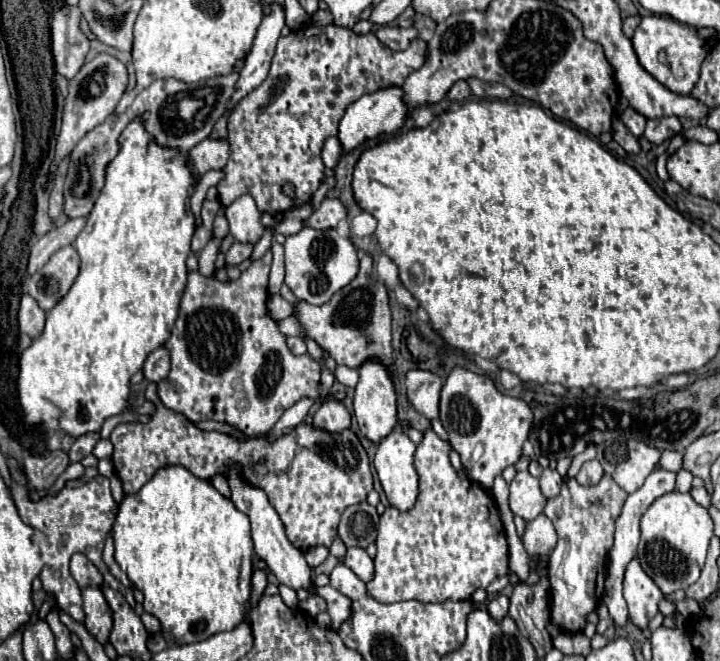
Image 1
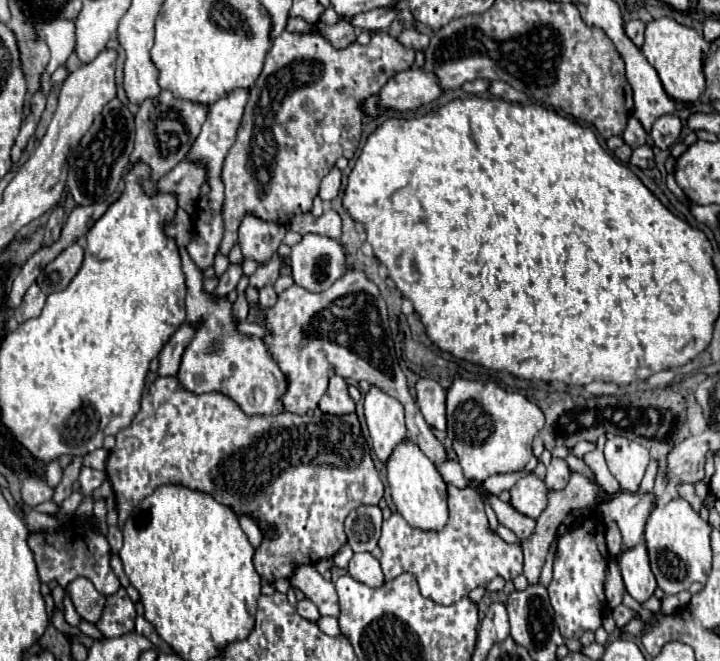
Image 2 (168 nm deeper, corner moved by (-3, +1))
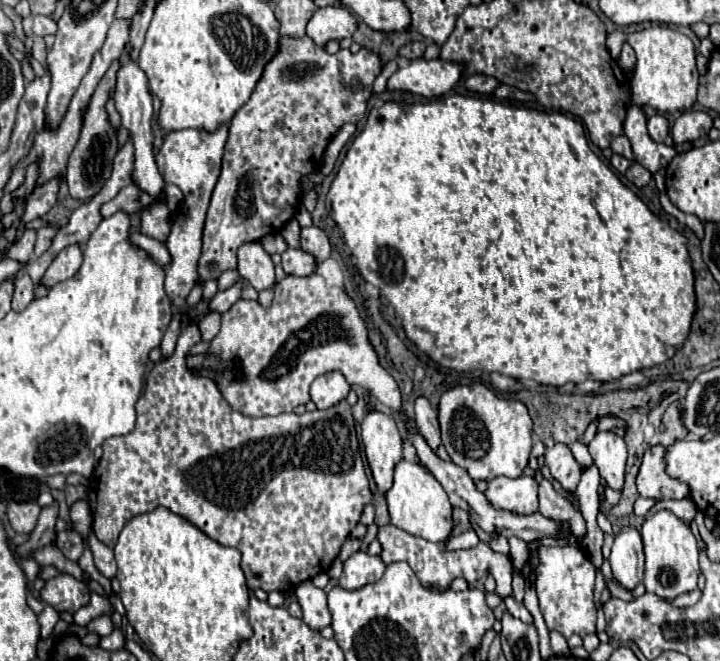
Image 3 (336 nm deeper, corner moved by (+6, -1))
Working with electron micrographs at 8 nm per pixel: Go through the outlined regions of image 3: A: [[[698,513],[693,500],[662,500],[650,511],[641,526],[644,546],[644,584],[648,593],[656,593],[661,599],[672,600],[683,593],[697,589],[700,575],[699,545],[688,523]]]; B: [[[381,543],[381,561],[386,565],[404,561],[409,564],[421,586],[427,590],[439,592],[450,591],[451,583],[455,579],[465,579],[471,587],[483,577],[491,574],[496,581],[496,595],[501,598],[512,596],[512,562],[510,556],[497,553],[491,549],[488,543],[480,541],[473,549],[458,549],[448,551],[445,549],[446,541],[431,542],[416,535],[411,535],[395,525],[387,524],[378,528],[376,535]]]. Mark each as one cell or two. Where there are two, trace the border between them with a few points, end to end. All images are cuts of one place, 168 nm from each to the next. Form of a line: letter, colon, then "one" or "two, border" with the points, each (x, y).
A: two, border (650, 514), (660, 508), (666, 508), (687, 524)
B: one

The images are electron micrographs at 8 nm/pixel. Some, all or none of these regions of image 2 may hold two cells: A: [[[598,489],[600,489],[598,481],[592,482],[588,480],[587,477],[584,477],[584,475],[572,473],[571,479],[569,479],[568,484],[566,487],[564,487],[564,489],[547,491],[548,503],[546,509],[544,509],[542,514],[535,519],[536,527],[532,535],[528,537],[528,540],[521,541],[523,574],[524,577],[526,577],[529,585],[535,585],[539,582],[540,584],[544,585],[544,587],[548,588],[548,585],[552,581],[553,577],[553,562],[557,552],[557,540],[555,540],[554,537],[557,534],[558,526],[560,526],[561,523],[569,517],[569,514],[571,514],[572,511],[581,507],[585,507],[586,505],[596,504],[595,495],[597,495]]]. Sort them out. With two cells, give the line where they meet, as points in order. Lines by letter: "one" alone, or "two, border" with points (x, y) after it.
A: two, border (554, 540), (547, 550), (539, 573), (539, 581)

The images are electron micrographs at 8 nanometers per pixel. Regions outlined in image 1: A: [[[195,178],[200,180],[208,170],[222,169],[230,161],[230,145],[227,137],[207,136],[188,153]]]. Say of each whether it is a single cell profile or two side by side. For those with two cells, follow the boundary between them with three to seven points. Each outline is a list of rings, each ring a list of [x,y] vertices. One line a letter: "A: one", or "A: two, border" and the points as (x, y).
A: one

